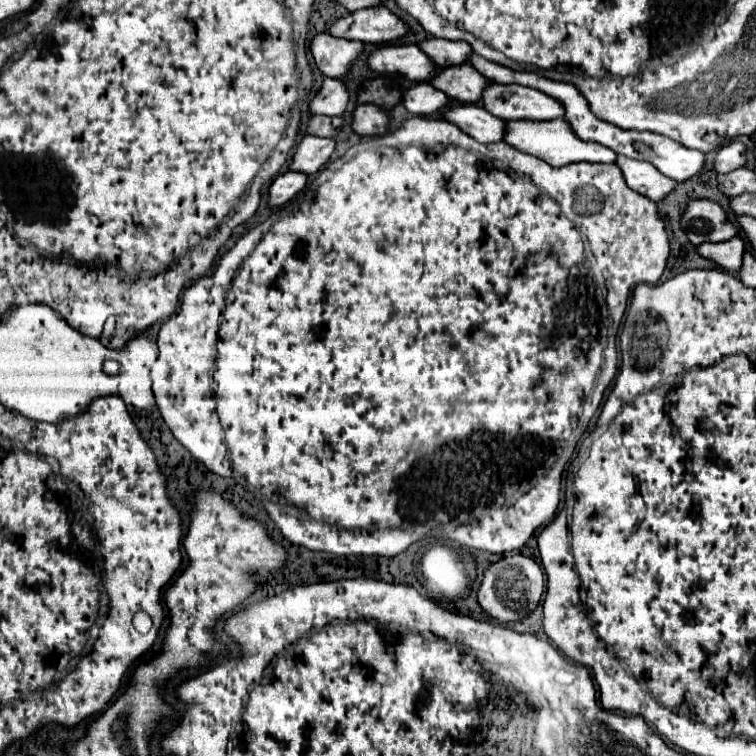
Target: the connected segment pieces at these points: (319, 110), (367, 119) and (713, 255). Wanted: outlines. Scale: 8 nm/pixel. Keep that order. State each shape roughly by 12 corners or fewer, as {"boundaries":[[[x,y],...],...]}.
{"boundaries":[[[323,78],[309,114],[341,116],[349,92],[337,78]],[[373,104],[353,110],[351,128],[359,136],[379,136],[389,126],[387,112]],[[739,236],[703,242],[697,252],[725,272],[739,272],[745,244]]]}

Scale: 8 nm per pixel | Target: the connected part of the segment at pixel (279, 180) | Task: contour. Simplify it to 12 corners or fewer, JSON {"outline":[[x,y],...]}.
{"outline":[[297,172],[277,176],[269,186],[267,204],[285,204],[305,186]]}

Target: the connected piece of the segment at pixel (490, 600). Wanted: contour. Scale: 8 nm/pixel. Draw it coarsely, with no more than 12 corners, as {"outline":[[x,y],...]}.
{"outline":[[523,554],[483,576],[477,600],[495,620],[519,622],[543,594],[543,572]]}

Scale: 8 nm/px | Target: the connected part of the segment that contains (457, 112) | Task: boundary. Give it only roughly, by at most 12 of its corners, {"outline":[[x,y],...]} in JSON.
{"outline":[[483,106],[445,108],[441,118],[477,142],[499,142],[503,120]]}

